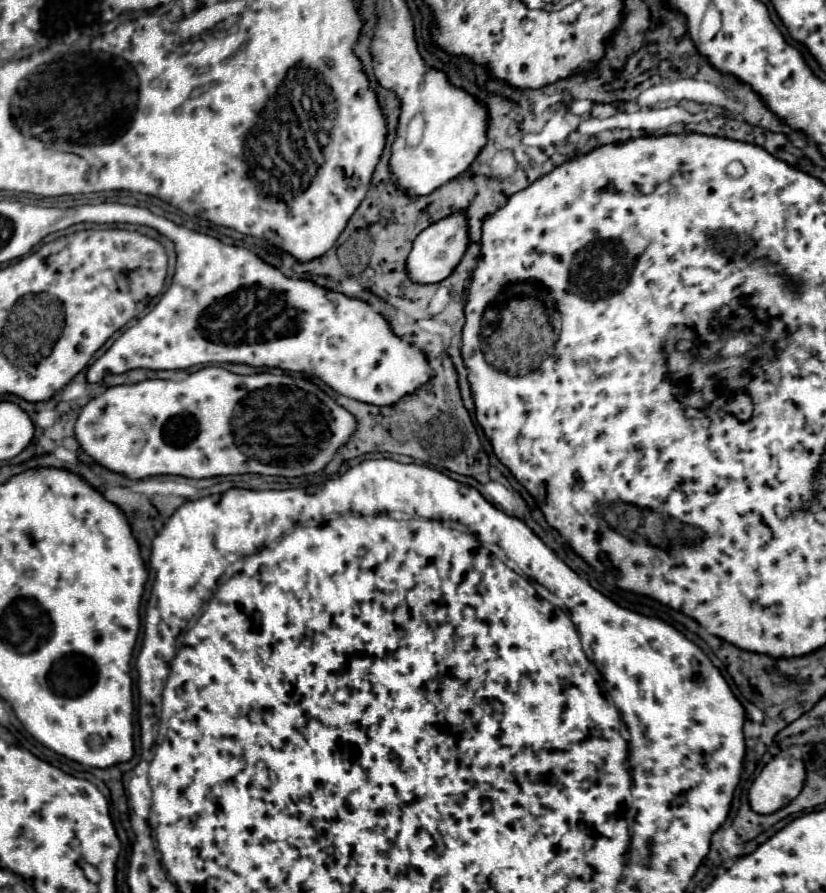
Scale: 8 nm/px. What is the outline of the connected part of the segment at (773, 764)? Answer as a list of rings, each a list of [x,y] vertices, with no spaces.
[[[774,756],[754,780],[748,798],[758,814],[772,814],[794,800],[806,780],[806,768],[800,758]]]

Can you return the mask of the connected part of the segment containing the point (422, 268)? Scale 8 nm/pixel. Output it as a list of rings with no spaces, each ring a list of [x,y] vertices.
[[[454,212],[448,218],[428,226],[424,232],[418,234],[418,238],[414,240],[412,252],[408,254],[408,260],[406,260],[406,274],[410,274],[410,280],[418,282],[418,284],[442,282],[444,278],[448,278],[452,274],[452,270],[462,260],[466,246],[468,246],[466,218],[462,212]]]

